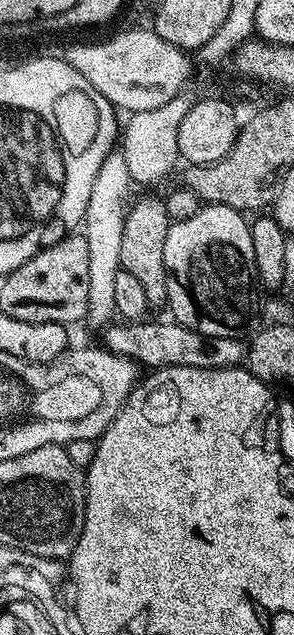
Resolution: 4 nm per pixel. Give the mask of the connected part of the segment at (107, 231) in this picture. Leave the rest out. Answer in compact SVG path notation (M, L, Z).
M113 151L104 159L102 168L98 171L98 177L95 178L91 189L90 201L87 202L87 213L82 220L82 234L87 241L90 257L90 292L86 323L92 327L100 327L99 329L107 328L116 315L114 284L118 272L122 270L120 265L122 229L126 214L126 203L124 205L123 200L130 186L132 180L126 167L125 157L120 151Z

